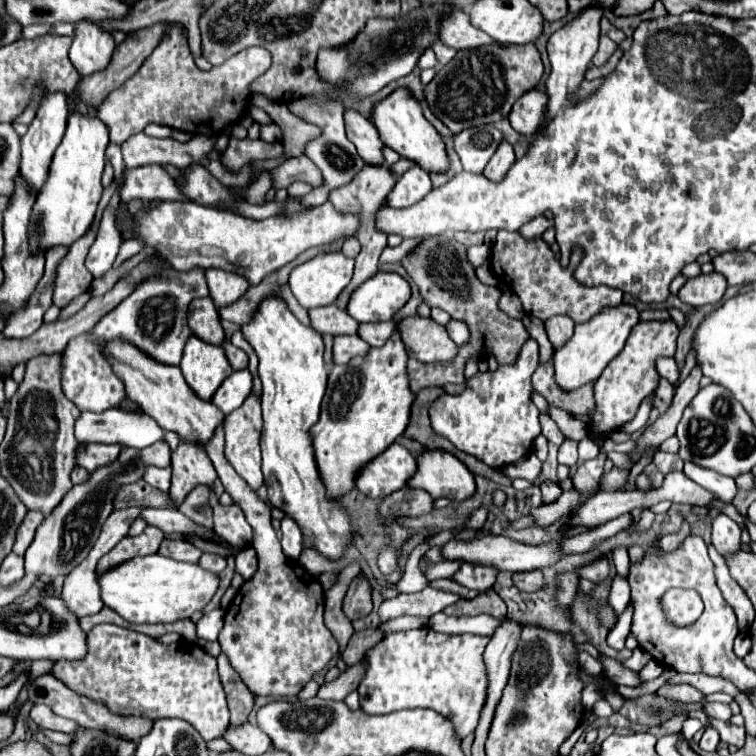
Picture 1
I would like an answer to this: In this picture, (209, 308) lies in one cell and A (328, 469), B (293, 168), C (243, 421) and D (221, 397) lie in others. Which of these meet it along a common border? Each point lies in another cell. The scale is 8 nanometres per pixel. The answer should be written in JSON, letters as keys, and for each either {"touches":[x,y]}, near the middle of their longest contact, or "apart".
{"A":"apart","B":"apart","C":"apart","D":"apart"}

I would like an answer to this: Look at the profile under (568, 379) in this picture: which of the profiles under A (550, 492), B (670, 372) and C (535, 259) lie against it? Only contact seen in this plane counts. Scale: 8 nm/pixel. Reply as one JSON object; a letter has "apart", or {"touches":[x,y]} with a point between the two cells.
{"A":"apart","B":"apart","C":{"touches":[598,312]}}

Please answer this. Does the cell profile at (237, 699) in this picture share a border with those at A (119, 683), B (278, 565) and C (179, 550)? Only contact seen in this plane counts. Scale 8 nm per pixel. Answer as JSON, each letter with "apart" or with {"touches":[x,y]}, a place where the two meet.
{"A":{"touches":[224,689]},"B":{"touches":[238,673]},"C":"apart"}

